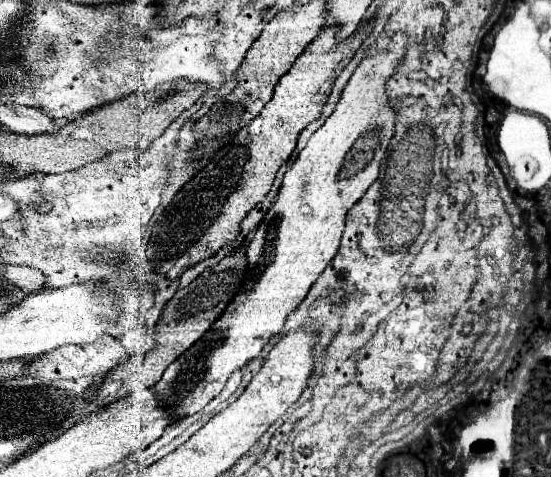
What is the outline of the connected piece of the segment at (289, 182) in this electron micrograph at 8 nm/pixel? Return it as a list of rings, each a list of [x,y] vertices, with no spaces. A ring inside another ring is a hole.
[[[395,36],[395,50],[385,50],[375,56],[365,58],[353,76],[349,78],[341,100],[335,106],[335,112],[327,118],[327,122],[309,138],[307,146],[299,152],[293,166],[285,172],[277,202],[267,212],[263,224],[259,226],[255,238],[247,248],[247,260],[251,272],[251,280],[245,280],[239,294],[229,302],[227,310],[221,318],[211,326],[211,330],[191,346],[191,350],[183,352],[163,374],[163,378],[155,384],[161,400],[167,404],[167,410],[175,412],[177,418],[199,412],[209,400],[213,400],[225,386],[227,378],[243,368],[251,358],[259,356],[261,348],[269,342],[269,338],[277,336],[283,328],[287,316],[305,300],[309,288],[315,284],[319,274],[329,266],[339,250],[339,242],[345,228],[345,216],[361,200],[367,188],[377,180],[381,162],[385,158],[389,140],[395,134],[395,110],[389,104],[389,96],[385,94],[387,80],[395,74],[397,66],[405,58],[407,36]]]

